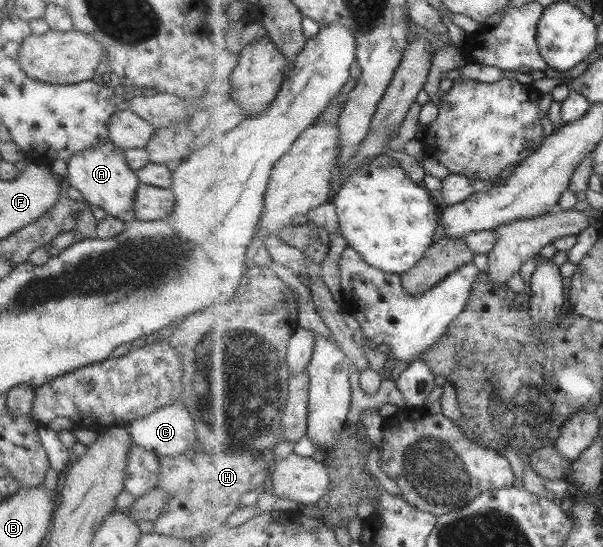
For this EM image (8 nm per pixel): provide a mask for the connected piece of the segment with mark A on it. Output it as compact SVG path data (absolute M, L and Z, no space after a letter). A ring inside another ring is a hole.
M110 141L97 147L89 147L74 155L67 163L67 182L81 193L84 202L105 211L109 217L129 224L135 219L134 197L139 182L137 176L127 167L123 149L114 146Z

